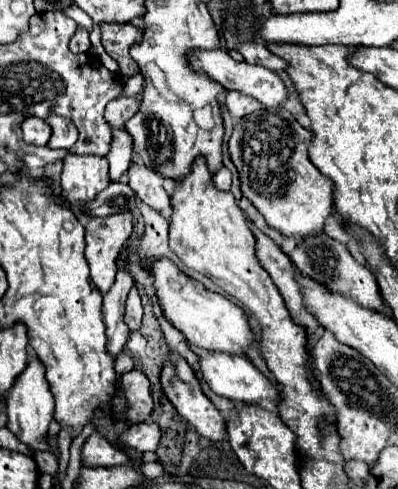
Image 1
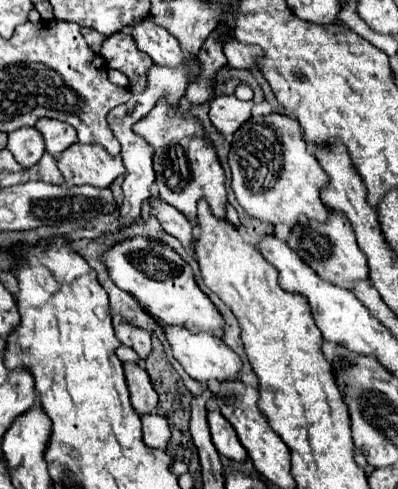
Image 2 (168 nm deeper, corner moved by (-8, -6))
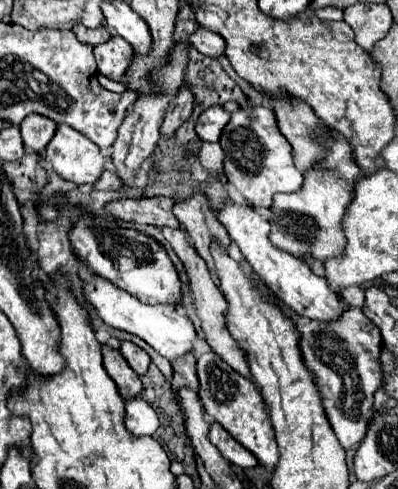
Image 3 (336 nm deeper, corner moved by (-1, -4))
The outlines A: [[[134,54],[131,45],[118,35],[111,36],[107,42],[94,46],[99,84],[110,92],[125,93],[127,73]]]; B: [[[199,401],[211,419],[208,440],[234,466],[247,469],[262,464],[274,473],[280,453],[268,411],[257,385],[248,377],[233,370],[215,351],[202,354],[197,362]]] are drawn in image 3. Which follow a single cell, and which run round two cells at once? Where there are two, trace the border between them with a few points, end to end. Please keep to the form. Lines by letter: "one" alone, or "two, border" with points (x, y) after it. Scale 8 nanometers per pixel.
A: two, border (99, 74), (103, 73), (124, 84)
B: two, border (211, 421), (216, 421), (224, 428), (258, 463)

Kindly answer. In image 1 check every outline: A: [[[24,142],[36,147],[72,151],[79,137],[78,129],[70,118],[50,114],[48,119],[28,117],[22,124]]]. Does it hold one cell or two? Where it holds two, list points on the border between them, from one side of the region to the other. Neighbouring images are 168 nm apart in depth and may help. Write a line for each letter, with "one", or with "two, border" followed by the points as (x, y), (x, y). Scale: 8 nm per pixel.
A: two, border (45, 119), (51, 130), (47, 146)

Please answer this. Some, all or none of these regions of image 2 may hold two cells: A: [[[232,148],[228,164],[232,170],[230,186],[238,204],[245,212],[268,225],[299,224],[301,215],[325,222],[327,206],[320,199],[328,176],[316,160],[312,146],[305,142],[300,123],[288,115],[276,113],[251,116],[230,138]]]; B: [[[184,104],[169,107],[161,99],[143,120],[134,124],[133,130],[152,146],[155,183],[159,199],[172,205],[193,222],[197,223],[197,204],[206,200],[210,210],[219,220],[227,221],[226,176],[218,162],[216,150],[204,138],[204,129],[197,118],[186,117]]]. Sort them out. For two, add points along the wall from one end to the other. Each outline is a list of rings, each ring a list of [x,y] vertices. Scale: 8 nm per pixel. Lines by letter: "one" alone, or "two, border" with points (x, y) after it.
A: one
B: one

